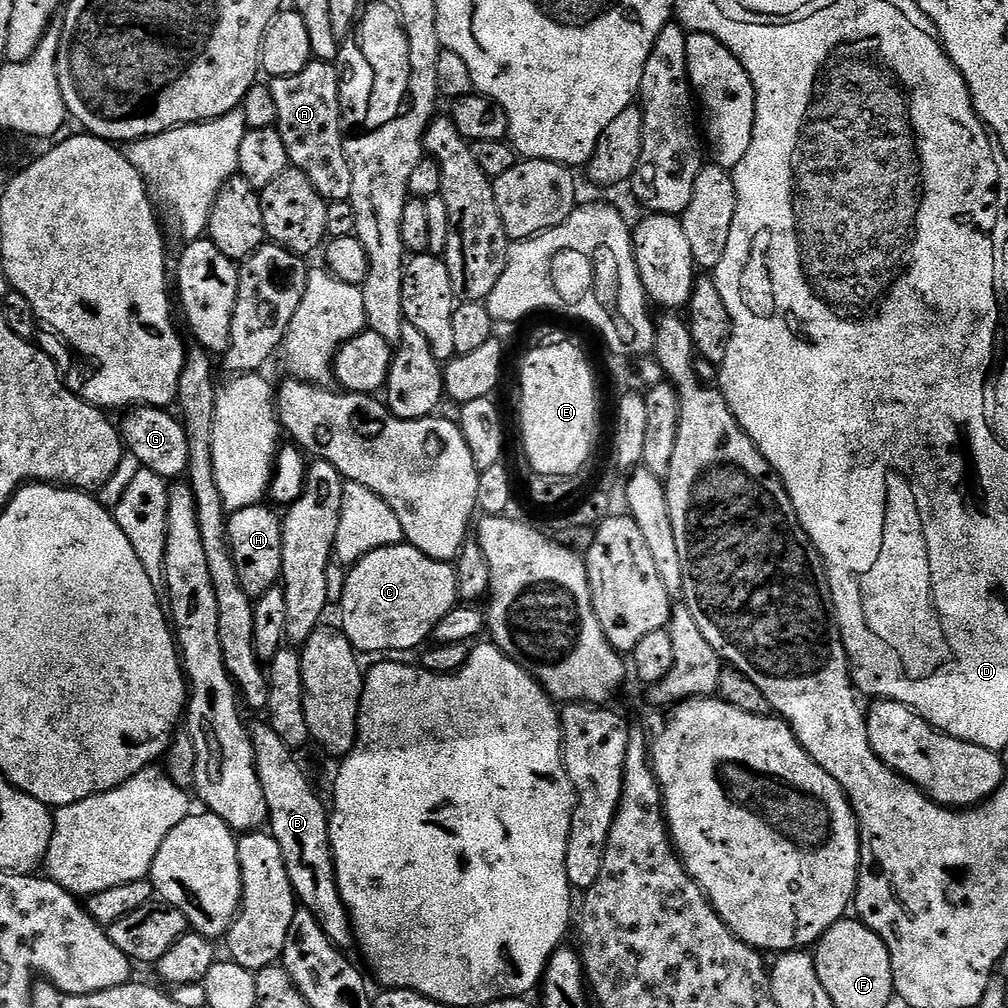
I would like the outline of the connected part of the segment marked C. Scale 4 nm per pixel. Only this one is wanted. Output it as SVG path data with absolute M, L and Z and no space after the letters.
M407 542L386 546L366 554L347 569L345 592L338 603L344 636L357 653L408 652L431 637L434 626L458 603L456 570L451 563L435 560Z

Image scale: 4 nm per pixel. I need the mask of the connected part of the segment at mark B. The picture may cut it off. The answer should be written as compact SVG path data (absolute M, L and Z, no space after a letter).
M266 722L251 725L250 735L252 737L252 749L254 750L254 758L256 759L256 773L258 774L258 782L262 786L262 794L266 798L266 806L268 807L267 827L270 829L272 836L278 842L278 846L282 850L282 858L286 862L286 874L290 874L290 882L293 890L296 891L297 901L305 908L310 910L310 914L314 914L314 918L318 918L318 926L322 926L322 934L326 934L326 938L330 938L332 945L341 950L351 949L354 944L354 933L352 930L352 921L348 918L348 907L342 902L342 894L338 890L338 882L336 881L336 863L332 861L332 843L330 842L330 830L328 829L329 809L324 808L322 801L316 797L316 792L312 789L312 784L308 781L308 776L304 773L304 768L300 764L296 764L293 749L286 746L286 742L282 742L282 738L278 738L278 734L274 734L274 730Z

